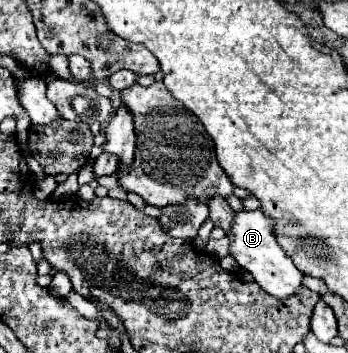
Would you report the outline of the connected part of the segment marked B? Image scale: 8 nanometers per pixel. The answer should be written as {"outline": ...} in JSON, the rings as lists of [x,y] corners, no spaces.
{"outline":[[[239,210],[235,212],[235,218],[231,222],[231,242],[229,242],[229,254],[237,260],[237,264],[247,270],[255,282],[271,296],[275,298],[289,298],[295,294],[295,290],[301,286],[303,274],[295,268],[291,258],[281,250],[273,236],[273,218],[263,216],[261,210]]]}

